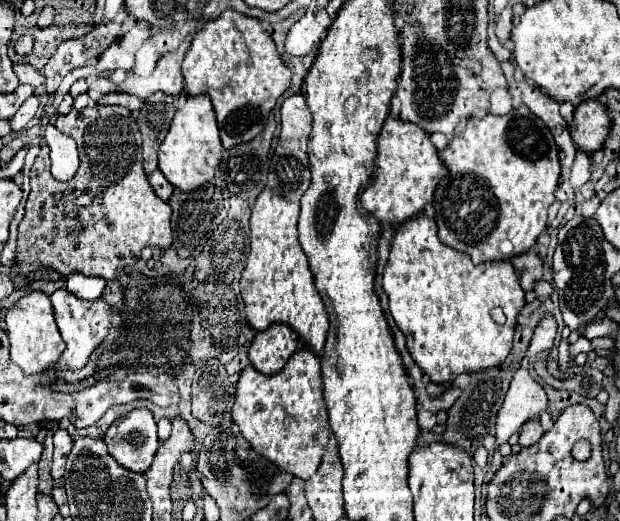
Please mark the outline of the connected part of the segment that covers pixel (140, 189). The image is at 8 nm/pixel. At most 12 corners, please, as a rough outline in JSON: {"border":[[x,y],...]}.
{"border":[[120,105],[54,123],[70,181],[42,145],[18,265],[114,279],[172,245],[142,135]]}

